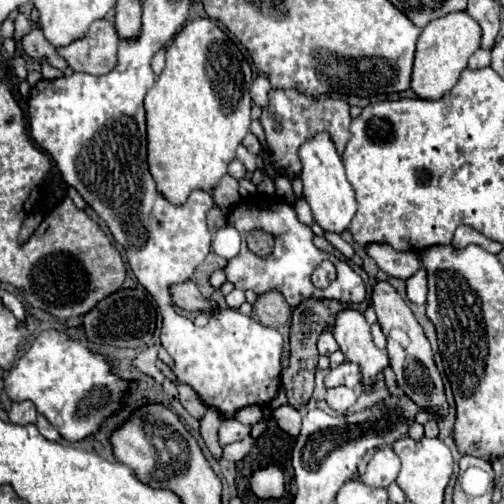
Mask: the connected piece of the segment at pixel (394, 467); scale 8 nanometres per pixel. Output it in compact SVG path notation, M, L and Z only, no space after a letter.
M380 448L368 462L366 474L360 480L374 488L388 488L400 472L400 458L394 454L392 448Z

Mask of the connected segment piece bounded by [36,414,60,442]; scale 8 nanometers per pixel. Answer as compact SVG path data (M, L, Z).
M38 414L38 420L36 420L36 426L38 426L38 430L40 430L40 434L44 436L44 438L48 438L48 440L54 440L54 442L58 442L60 440L60 434L58 434L58 430L42 416L42 414Z

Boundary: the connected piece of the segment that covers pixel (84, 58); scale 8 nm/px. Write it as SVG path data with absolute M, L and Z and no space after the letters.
M96 20L80 40L74 40L64 48L56 48L56 52L74 72L108 74L116 66L118 40L120 38L112 22Z

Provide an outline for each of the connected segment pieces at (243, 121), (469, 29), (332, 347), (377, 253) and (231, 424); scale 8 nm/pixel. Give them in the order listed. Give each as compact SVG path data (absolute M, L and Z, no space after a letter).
M210 18L188 22L166 48L166 66L158 82L148 90L144 108L148 122L148 166L156 180L158 192L172 204L184 204L190 192L212 192L226 174L228 164L246 132L250 130L252 100L248 88L252 84L252 70L238 46L218 28Z
M452 12L442 16L440 20L432 20L428 24L418 42L416 42L416 58L412 72L412 90L416 96L426 100L438 100L446 92L450 92L460 72L468 66L468 58L480 48L480 26L466 12Z
M324 330L324 332L320 334L320 338L318 338L318 352L330 356L330 354L336 352L336 350L340 350L340 346L336 344L336 338L332 336L330 330Z
M370 244L366 250L388 276L406 280L418 272L416 252L398 252L388 244Z
M236 418L224 420L224 422L220 422L220 428L218 428L218 442L220 442L220 446L226 446L226 444L246 438L248 434L250 434L250 426L240 424Z

